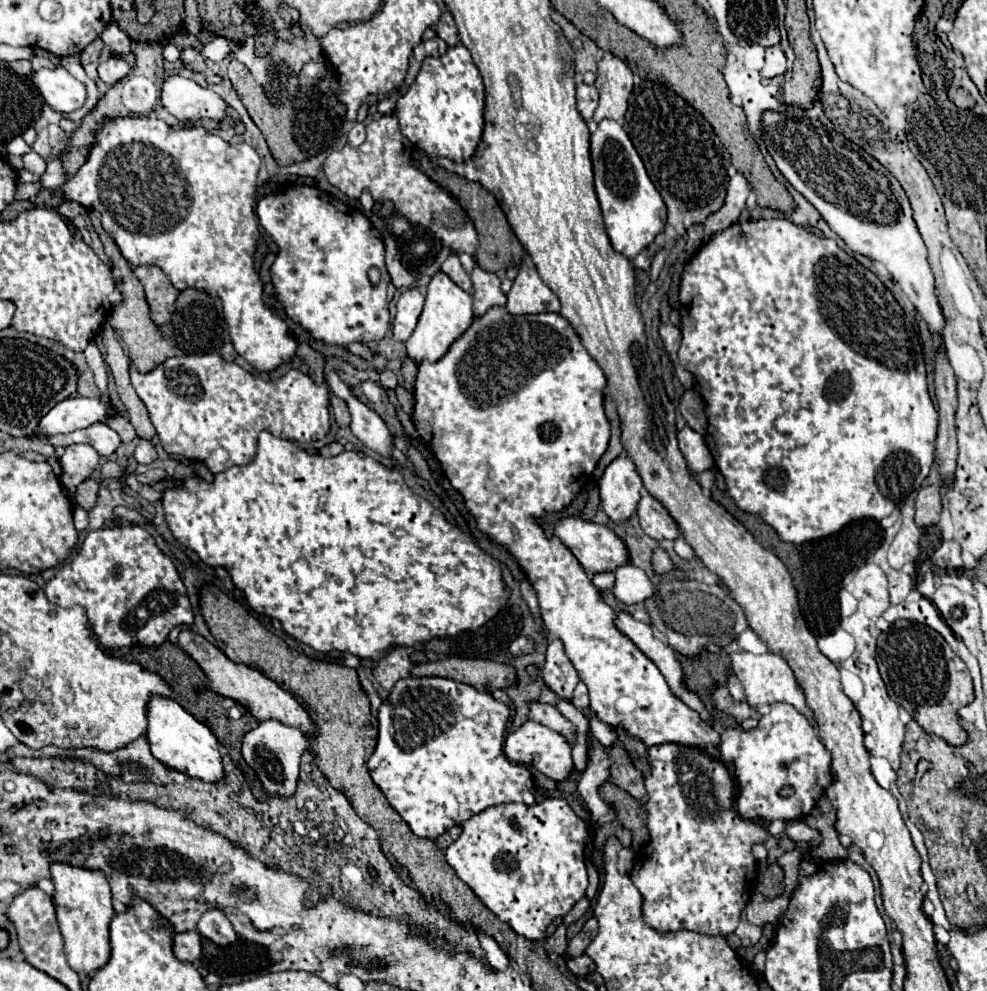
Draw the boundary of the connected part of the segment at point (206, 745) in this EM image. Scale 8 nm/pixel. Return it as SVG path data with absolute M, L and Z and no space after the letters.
M154 695L148 701L148 729L144 737L148 739L152 755L162 761L166 767L186 773L202 781L220 781L224 777L222 755L218 751L218 739L214 733L200 721L196 721L180 703L172 697Z

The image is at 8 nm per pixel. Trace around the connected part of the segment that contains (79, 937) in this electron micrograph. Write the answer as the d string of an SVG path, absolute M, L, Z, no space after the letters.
M60 861L50 865L50 875L52 875L54 889L56 889L54 903L56 903L58 925L64 937L68 963L76 973L86 971L88 975L92 975L96 969L106 965L106 961L110 959L108 925L114 917L114 907L112 907L112 895L110 895L108 881L102 871L74 867L74 865L60 863Z

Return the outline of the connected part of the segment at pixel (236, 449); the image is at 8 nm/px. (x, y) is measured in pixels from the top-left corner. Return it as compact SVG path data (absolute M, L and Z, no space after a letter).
M182 355L166 359L154 371L142 375L134 367L130 369L130 379L144 401L150 421L154 423L160 443L166 453L184 455L188 459L206 461L212 473L230 469L232 465L248 463L256 453L256 439L260 431L270 431L274 437L288 441L320 441L330 433L330 389L326 383L316 385L300 369L290 369L278 379L262 379L248 373L234 361L224 361L222 355Z

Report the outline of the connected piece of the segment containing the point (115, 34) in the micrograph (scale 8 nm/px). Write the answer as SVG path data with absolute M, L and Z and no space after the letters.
M110 23L104 33L100 35L100 39L110 47L112 53L130 53L130 37L120 31L120 27L116 23Z

